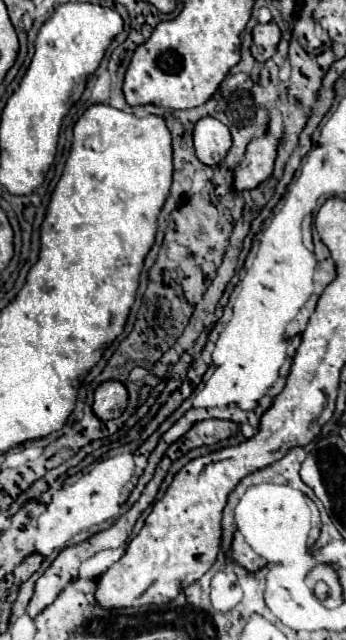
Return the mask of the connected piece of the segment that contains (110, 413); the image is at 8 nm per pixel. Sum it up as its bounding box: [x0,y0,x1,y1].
[94,381,128,421]

